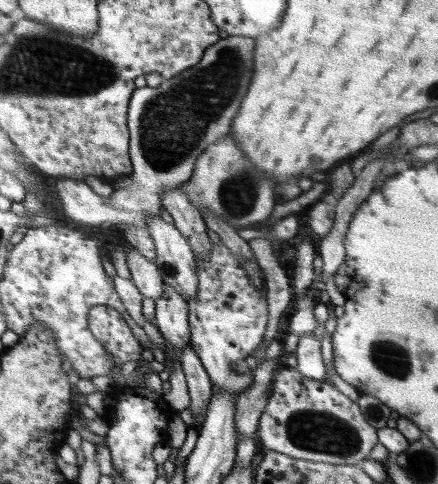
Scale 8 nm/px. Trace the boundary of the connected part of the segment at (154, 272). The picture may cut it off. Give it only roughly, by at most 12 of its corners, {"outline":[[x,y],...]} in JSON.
{"outline":[[133,248],[127,253],[139,293],[160,298],[165,282],[155,263]]}

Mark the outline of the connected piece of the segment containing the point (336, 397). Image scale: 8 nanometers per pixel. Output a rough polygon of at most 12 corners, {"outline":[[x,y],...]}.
{"outline":[[275,372],[264,450],[359,465],[379,442],[358,403]]}

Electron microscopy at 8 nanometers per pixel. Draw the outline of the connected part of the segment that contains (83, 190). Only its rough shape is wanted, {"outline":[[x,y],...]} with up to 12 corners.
{"outline":[[228,36],[126,113],[134,184],[54,188],[74,226],[147,229],[230,130],[258,42]]}

